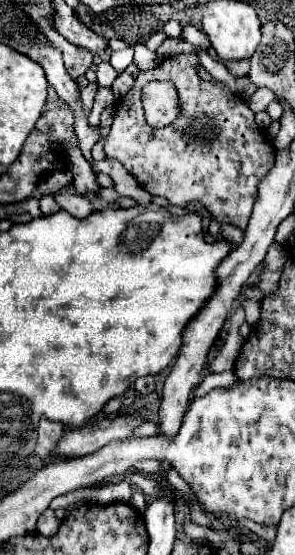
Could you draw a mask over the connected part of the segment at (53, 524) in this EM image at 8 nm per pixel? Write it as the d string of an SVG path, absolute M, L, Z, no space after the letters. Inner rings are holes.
M47 508L39 517L36 523L36 532L43 536L54 535L61 524L61 521L57 519L54 511L51 508Z

